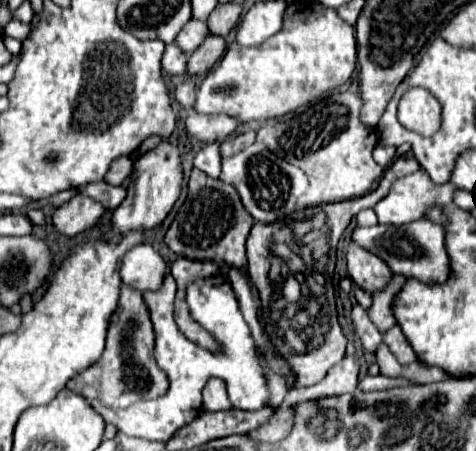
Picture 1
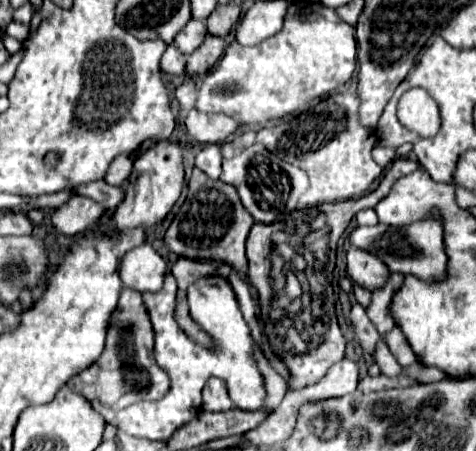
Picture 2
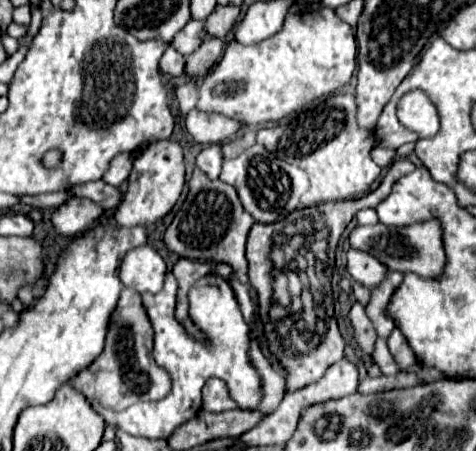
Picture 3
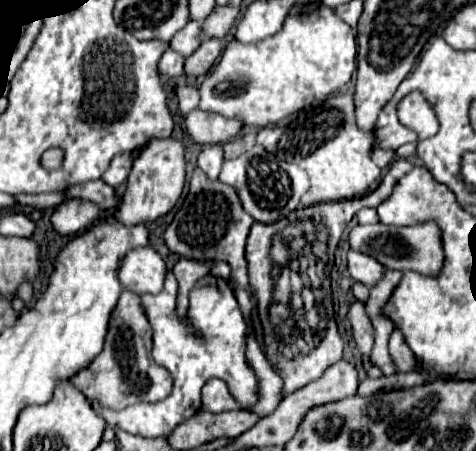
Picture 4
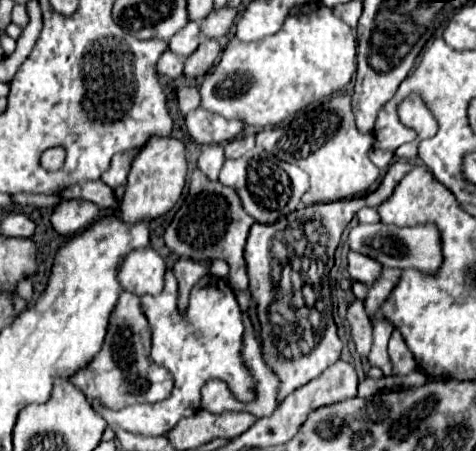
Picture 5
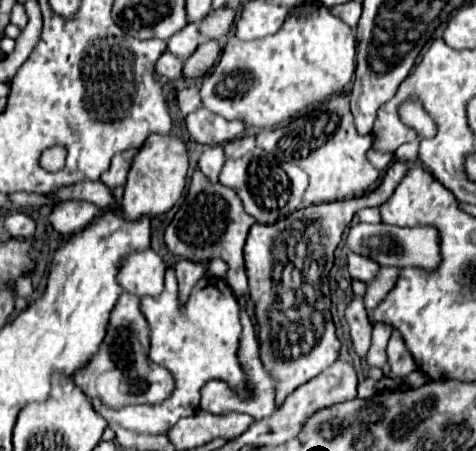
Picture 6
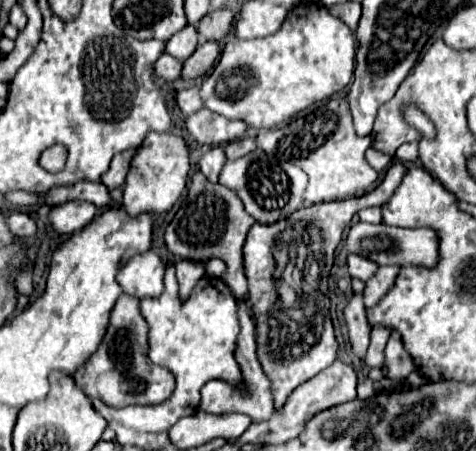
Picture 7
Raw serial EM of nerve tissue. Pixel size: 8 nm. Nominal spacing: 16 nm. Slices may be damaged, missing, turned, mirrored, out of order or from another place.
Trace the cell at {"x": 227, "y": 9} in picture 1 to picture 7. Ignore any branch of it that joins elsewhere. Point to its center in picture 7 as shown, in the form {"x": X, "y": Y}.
{"x": 215, "y": 26}

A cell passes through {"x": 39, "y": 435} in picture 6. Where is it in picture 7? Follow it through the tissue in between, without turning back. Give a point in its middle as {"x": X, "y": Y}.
{"x": 51, "y": 438}

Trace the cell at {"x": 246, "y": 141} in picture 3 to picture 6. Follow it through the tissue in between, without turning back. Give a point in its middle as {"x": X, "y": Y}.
{"x": 235, "y": 150}

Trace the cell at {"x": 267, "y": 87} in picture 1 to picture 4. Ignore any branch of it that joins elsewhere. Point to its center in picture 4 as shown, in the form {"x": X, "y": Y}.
{"x": 261, "y": 84}

